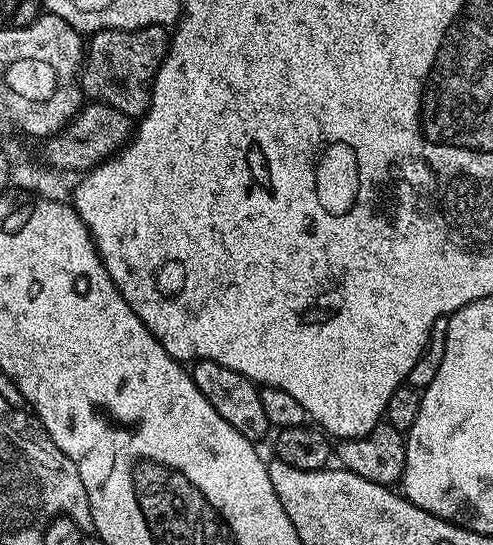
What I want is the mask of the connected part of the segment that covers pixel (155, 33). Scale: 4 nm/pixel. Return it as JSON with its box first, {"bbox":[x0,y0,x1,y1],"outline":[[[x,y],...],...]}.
{"bbox":[79,25,171,118],"outline":[[[162,25],[135,30],[103,30],[88,37],[83,48],[79,83],[82,93],[90,101],[100,102],[140,118],[149,109],[149,96],[153,92],[153,79],[167,54],[171,36]]]}

